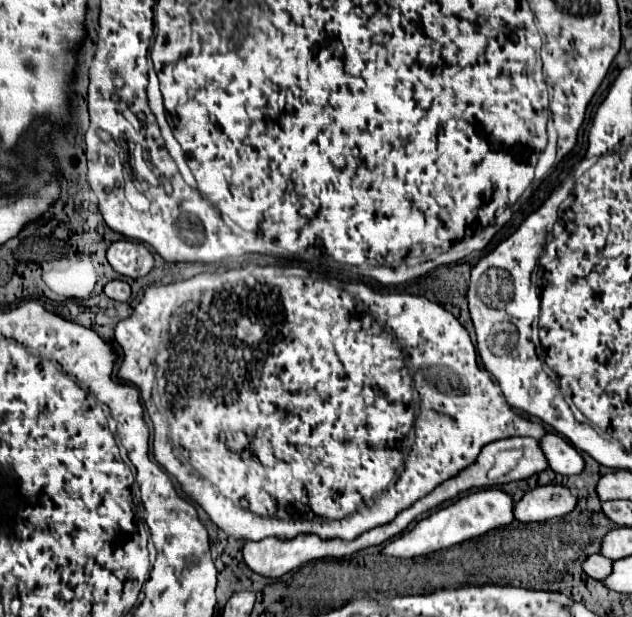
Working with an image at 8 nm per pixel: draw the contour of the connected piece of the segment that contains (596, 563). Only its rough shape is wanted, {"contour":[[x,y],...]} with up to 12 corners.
{"contour":[[601,555],[583,561],[583,571],[601,579],[609,573],[609,561]]}

